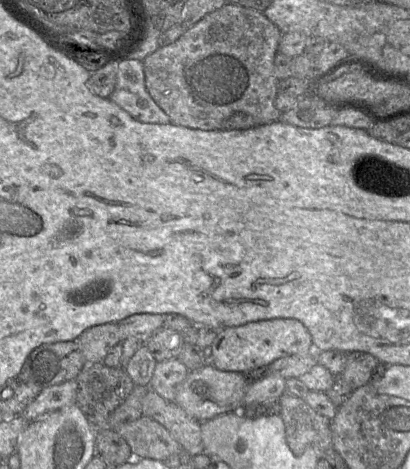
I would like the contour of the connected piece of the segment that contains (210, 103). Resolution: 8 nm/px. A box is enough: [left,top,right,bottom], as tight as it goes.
[143,3,282,130]

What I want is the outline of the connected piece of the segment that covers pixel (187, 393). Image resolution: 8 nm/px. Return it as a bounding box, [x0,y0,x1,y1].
[174,363,249,422]

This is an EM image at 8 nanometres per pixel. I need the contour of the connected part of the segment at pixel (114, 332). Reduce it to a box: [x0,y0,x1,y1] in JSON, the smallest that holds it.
[77,323,122,363]

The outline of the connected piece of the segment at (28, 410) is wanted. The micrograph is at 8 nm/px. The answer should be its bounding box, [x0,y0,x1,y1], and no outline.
[22,380,76,421]

